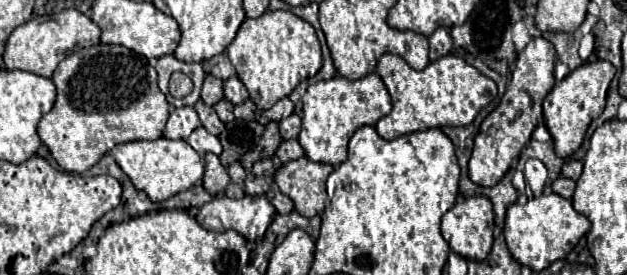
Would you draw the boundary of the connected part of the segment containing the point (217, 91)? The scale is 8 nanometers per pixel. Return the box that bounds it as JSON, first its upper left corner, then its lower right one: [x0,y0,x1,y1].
[201,75,223,105]

